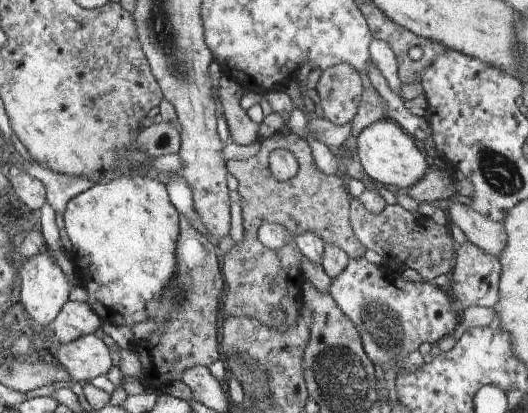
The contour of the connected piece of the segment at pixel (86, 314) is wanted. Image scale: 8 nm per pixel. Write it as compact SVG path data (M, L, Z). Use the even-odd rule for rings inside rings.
M69 301L61 308L61 314L53 320L53 329L56 338L61 344L70 344L86 335L93 335L101 326L101 318L81 301Z

